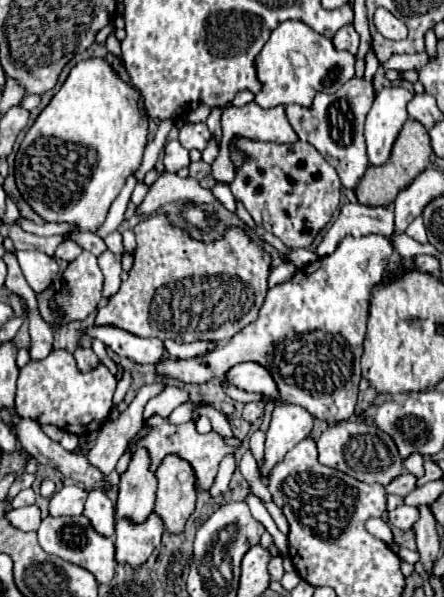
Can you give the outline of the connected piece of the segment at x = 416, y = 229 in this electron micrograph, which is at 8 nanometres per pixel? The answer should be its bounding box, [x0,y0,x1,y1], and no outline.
[405,218,428,243]

